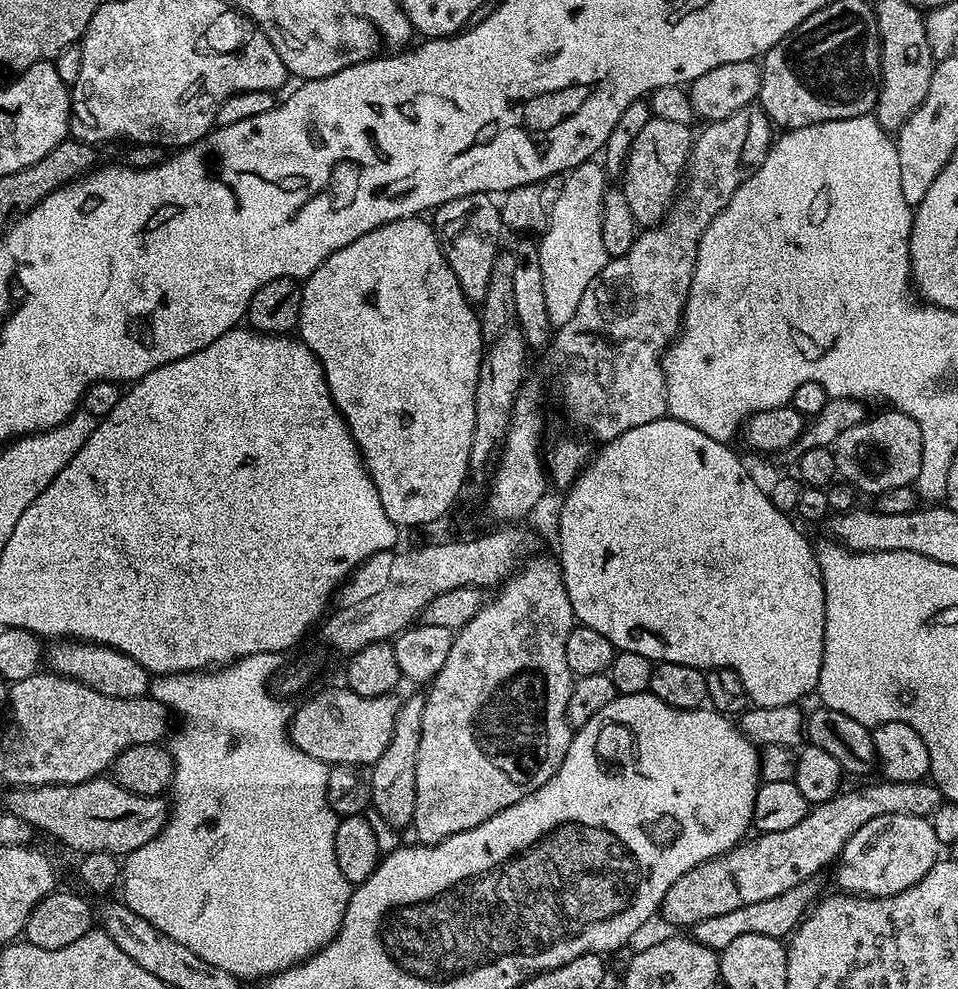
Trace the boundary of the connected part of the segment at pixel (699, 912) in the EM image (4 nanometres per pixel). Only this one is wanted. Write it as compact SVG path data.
M879 782L868 784L857 792L841 791L825 804L817 804L790 830L766 832L723 852L713 860L694 866L670 890L660 904L659 915L665 916L672 924L691 926L714 914L730 914L742 906L754 902L766 902L766 898L778 898L794 886L819 877L824 867L839 860L840 852L870 822L870 818L882 818L882 814L910 814L911 816L931 817L939 810L942 797L940 789L931 782Z

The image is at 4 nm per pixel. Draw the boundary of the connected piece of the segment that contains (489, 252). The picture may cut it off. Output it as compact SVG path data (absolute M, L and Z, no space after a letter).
M482 192L454 198L431 213L430 223L436 230L442 254L446 258L450 270L454 272L454 278L458 280L462 294L469 302L482 302L486 298L486 288L490 286L490 270L494 270L494 262L501 251L500 232L502 233L502 225L497 201L491 195Z

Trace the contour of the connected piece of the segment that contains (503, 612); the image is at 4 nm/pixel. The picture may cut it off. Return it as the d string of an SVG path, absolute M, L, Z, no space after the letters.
M536 556L525 559L507 580L499 585L496 597L485 602L482 610L466 622L453 635L450 654L446 657L446 666L438 670L438 674L427 685L424 696L424 709L422 710L422 742L418 742L418 766L416 767L416 801L414 802L414 818L410 825L411 831L416 831L415 839L422 844L441 844L446 838L454 834L462 834L462 830L470 830L514 806L514 802L522 802L538 786L550 782L562 766L562 758L566 758L566 750L570 750L570 742L574 729L568 724L566 718L566 702L570 702L570 690L574 679L570 666L566 666L566 638L570 638L574 627L574 617L570 598L566 594L564 579L560 573L559 559L548 556Z

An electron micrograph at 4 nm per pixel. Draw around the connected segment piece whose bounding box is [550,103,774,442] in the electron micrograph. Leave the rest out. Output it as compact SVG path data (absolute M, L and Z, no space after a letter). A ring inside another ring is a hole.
M759 103L738 110L738 114L730 114L730 118L714 120L704 126L695 137L682 187L667 216L655 228L643 229L622 257L609 259L594 282L586 286L586 294L582 294L582 302L578 302L578 310L574 310L574 318L555 329L550 349L552 364L560 371L560 396L564 399L564 408L569 418L590 435L597 436L597 441L613 440L618 434L626 434L626 430L634 430L634 426L646 426L646 422L668 416L662 361L668 345L682 331L684 307L698 258L698 242L702 242L706 226L710 226L730 198L734 198L738 186L764 164L774 143L772 132L774 125Z

